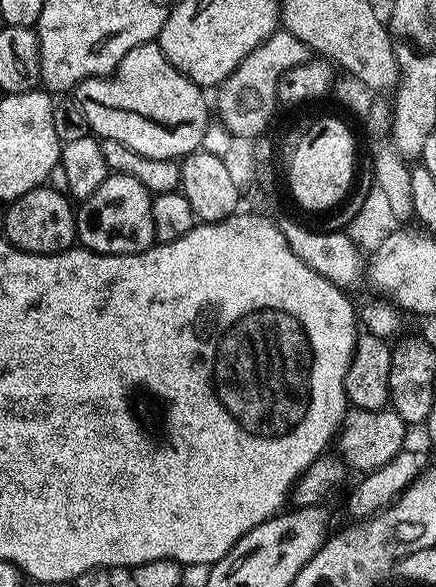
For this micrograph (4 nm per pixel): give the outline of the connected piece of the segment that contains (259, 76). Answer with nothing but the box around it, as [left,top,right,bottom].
[213,28,308,139]

